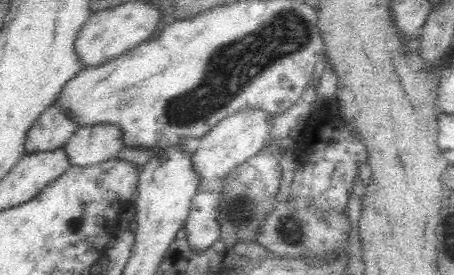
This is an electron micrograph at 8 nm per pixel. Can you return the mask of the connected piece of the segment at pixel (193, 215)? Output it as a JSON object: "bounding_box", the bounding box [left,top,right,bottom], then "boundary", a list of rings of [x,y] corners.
{"bounding_box":[183,188,219,252],"boundary":[[[206,188],[197,194],[190,206],[183,237],[187,247],[193,252],[208,249],[216,241],[219,230],[215,221],[217,200],[217,190]]]}

